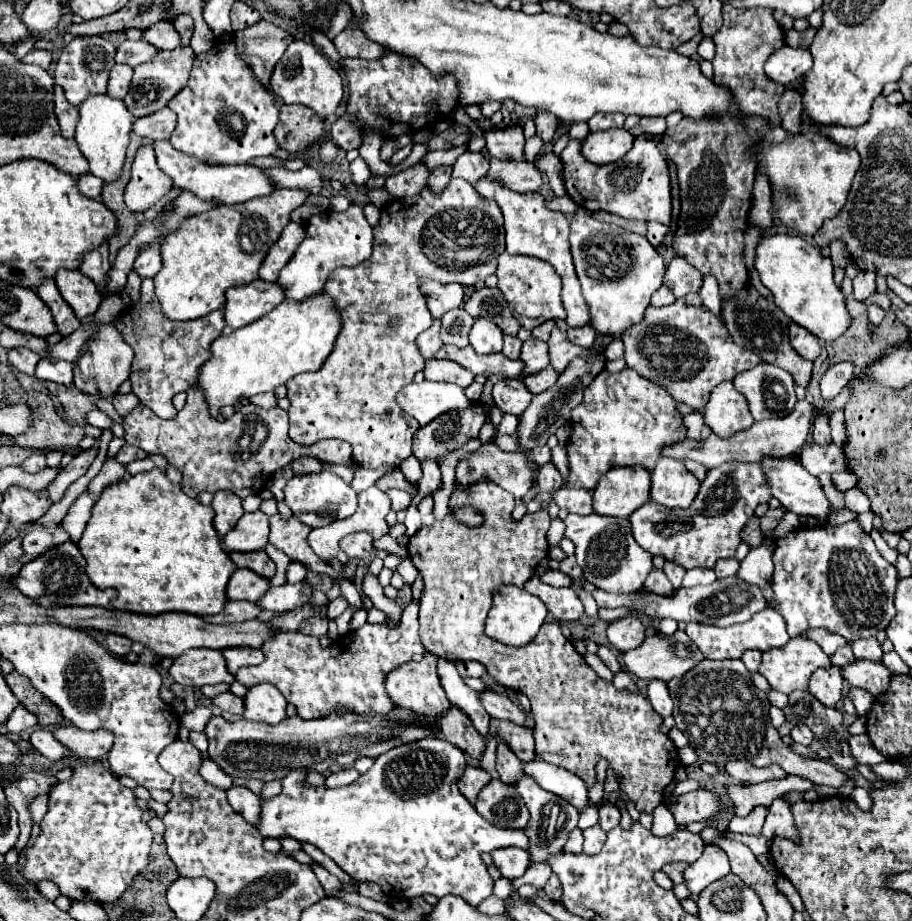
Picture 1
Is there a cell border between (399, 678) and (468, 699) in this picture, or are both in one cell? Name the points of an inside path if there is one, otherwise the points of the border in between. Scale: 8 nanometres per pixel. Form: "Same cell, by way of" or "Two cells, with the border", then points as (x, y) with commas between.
Two cells, with the border (438, 658), (437, 670), (439, 676), (441, 677), (442, 687), (444, 688), (448, 701), (451, 703), (451, 705)

